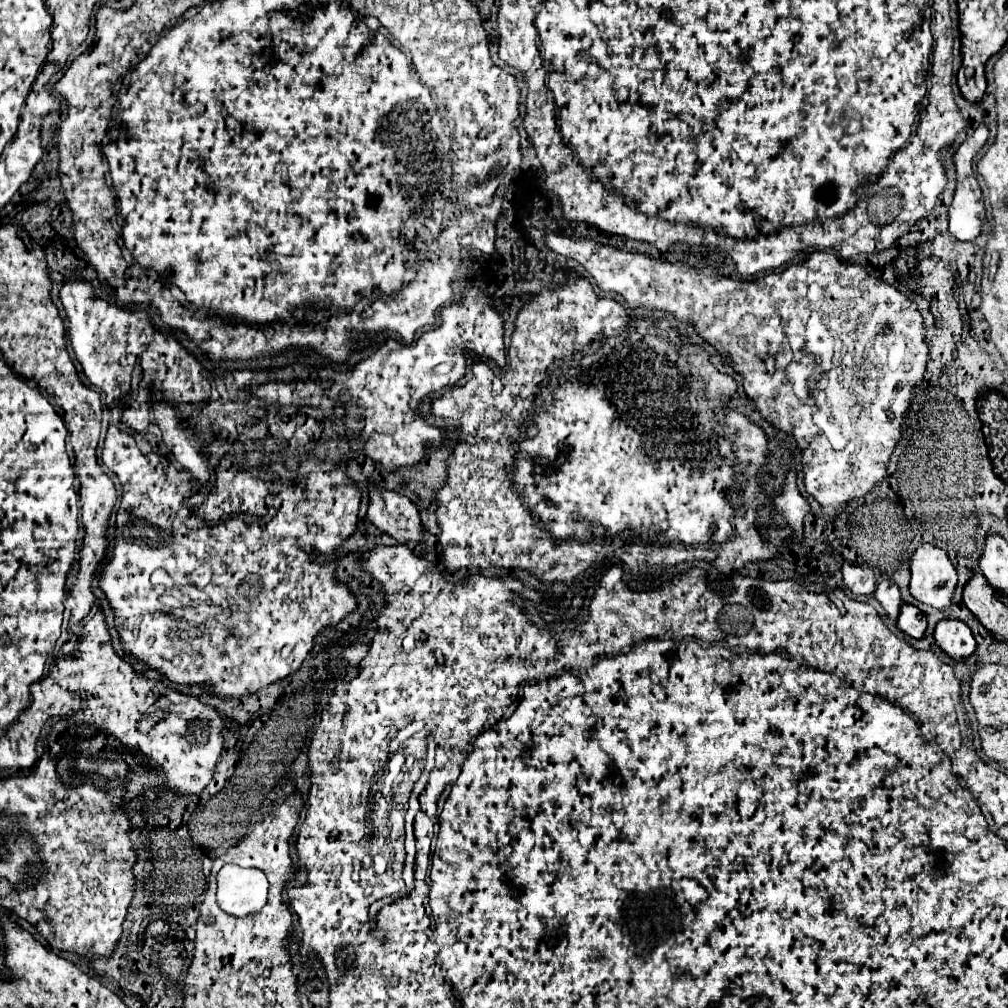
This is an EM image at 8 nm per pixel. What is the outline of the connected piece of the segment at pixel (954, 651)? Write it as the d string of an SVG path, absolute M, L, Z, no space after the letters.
M943 619L935 627L935 643L953 659L963 659L975 651L975 639L971 629L959 619Z

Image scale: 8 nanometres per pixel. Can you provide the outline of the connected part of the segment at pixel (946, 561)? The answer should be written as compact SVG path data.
M921 543L909 559L909 569L909 589L917 601L935 609L945 609L951 603L957 585L957 571L947 551L933 543Z

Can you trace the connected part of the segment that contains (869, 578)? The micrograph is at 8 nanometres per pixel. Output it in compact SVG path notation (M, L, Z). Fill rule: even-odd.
M843 561L841 573L843 573L843 581L845 581L847 589L853 595L869 595L877 587L877 579L875 579L871 567L867 567L867 565L857 565L857 563Z

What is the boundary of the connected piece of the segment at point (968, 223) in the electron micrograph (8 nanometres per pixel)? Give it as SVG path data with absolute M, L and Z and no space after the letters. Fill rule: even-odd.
M981 123L973 135L961 143L953 155L953 163L957 167L957 189L955 189L955 197L953 197L953 203L949 205L949 231L955 239L959 241L971 241L975 239L979 233L981 233L981 225L983 225L983 217L985 217L985 207L983 207L983 195L981 195L981 189L979 189L979 183L973 175L973 169L971 169L971 161L973 157L977 155L977 151L985 145L989 137L989 129L985 123Z

